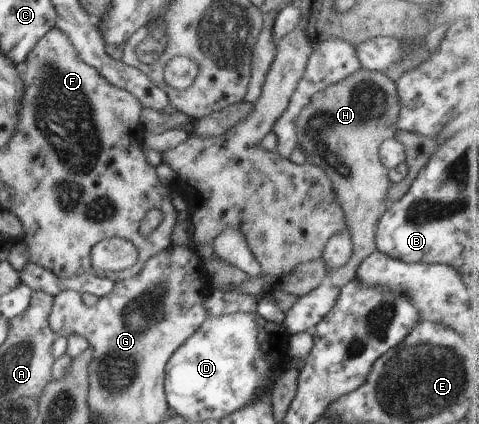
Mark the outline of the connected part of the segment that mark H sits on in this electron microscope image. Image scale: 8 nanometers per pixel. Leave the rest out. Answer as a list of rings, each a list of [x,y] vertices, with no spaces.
[[[357,70],[349,80],[341,80],[317,92],[295,122],[299,148],[306,153],[309,162],[319,166],[331,180],[351,234],[351,258],[337,272],[328,273],[327,281],[335,287],[341,288],[354,281],[359,264],[377,251],[376,225],[389,208],[387,192],[393,185],[378,153],[385,140],[395,137],[399,114],[396,82],[383,71]]]

